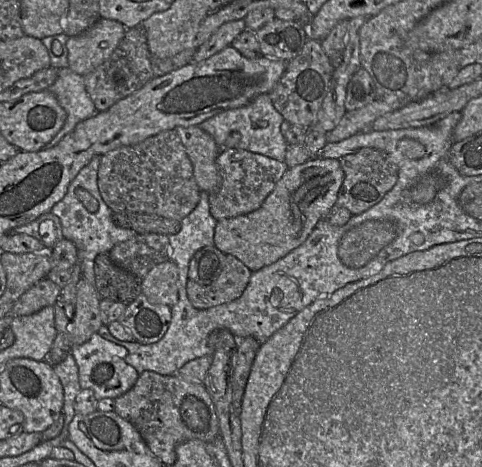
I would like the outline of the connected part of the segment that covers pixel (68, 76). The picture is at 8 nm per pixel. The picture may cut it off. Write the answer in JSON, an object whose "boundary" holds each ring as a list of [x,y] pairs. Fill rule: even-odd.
{"boundary":[[[65,33],[52,35],[41,39],[50,58],[50,67],[58,68],[56,81],[47,90],[54,94],[60,106],[66,112],[66,120],[62,128],[42,149],[55,146],[75,126],[95,115],[96,108],[90,99],[84,84],[83,76],[73,72],[68,64],[66,42],[69,36]],[[53,41],[61,43],[62,54],[57,56],[52,51]]]}

